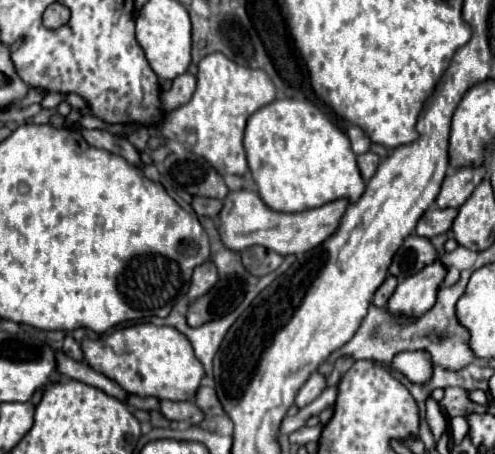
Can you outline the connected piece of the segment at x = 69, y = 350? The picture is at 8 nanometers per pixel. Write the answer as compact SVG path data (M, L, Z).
M70 335L64 339L64 347L62 347L62 351L64 351L70 359L74 359L74 361L84 361L84 355L82 355L80 343L76 343Z

